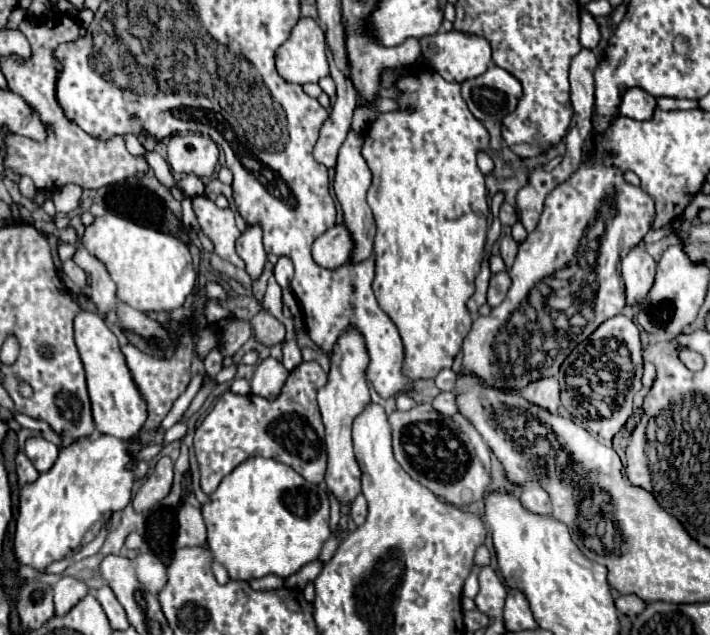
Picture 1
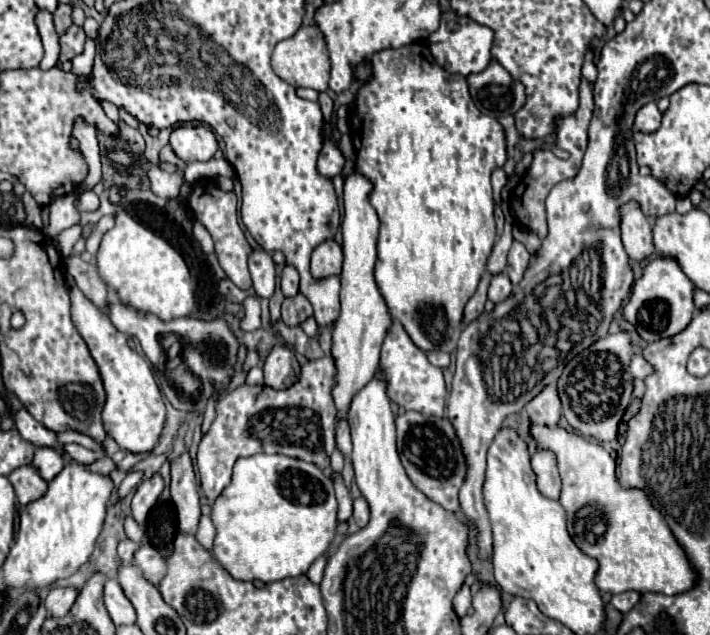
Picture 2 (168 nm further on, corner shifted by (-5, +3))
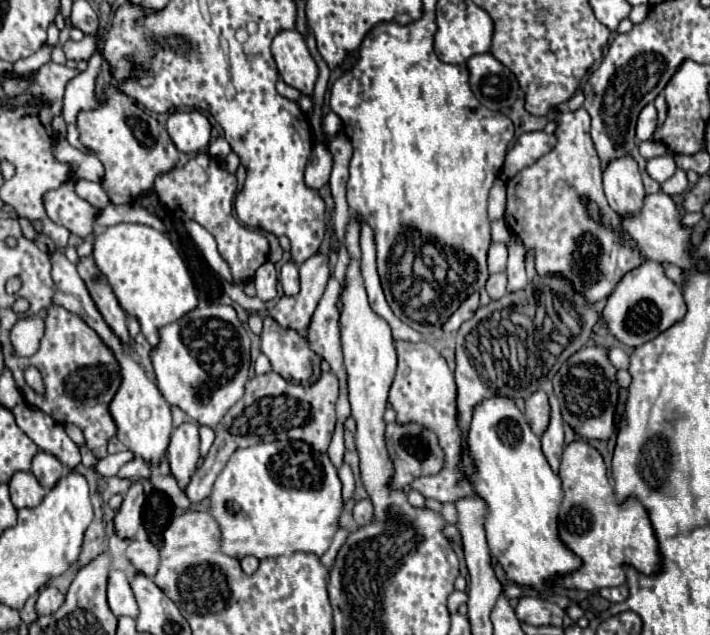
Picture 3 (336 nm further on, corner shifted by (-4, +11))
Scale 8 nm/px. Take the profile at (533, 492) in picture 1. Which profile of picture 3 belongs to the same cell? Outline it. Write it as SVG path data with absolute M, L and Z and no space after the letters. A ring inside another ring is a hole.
M551 396L551 422L547 426L547 430L541 436L541 450L551 466L551 470L557 474L559 472L559 462L561 462L561 454L563 454L563 418L559 412L559 404L557 398Z

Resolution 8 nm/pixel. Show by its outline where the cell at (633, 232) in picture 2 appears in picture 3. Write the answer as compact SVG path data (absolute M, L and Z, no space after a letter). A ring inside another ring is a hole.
M631 156L609 162L603 170L603 190L609 206L617 214L625 216L625 212L637 212L637 208L641 208L641 200L645 198L637 162Z

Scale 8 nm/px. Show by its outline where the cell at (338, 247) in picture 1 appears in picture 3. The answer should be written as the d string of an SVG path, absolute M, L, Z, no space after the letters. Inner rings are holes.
M317 252L305 260L299 268L301 272L301 290L295 296L281 296L279 302L269 310L269 316L275 318L281 326L293 330L305 330L309 320L319 304L321 294L325 292L327 280L331 278L329 256Z

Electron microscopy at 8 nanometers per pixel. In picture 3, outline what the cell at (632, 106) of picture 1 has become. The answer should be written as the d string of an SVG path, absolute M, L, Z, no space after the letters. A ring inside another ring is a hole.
M649 102L641 114L639 114L639 120L637 120L637 138L643 142L643 140L651 140L653 138L653 132L657 128L657 110L653 106L653 102Z

